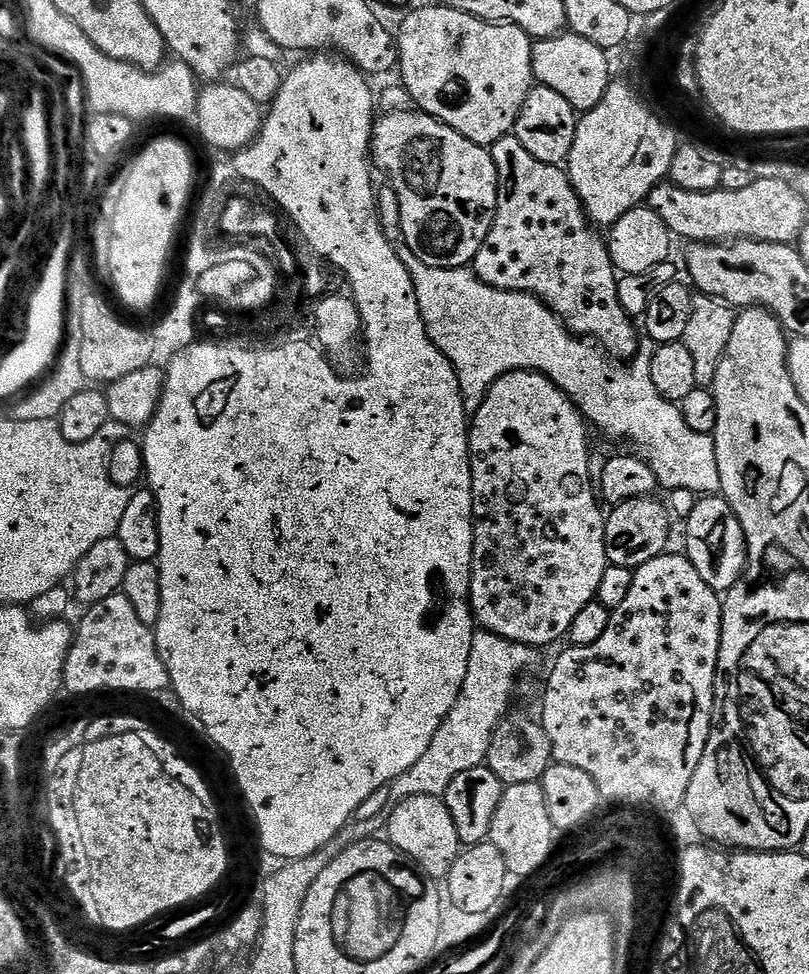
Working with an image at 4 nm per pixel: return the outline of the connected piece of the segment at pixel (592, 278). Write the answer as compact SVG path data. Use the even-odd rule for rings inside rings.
M512 134L491 145L490 151L498 170L498 206L490 234L486 234L486 242L482 242L482 250L478 250L474 261L477 278L498 290L529 292L531 296L537 296L555 316L559 316L572 335L598 342L613 358L635 356L638 351L636 328L632 325L635 323L633 317L622 310L622 302L618 302L618 273L612 265L608 245L584 212L567 171L558 164L538 162L538 158L534 158L534 154L530 154L530 150Z

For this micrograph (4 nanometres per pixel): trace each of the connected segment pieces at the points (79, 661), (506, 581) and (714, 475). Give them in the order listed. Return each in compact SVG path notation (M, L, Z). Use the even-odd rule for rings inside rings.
M123 591L110 594L110 598L102 598L102 602L91 605L88 612L74 628L72 645L66 658L64 667L63 687L71 686L76 692L84 692L99 687L131 688L134 693L160 692L169 687L167 663L158 654L156 633L153 628L146 626L142 618L138 618L130 598L124 596Z
M511 372L499 376L484 395L482 406L471 413L468 430L468 453L472 471L472 591L470 603L476 623L485 632L493 632L510 642L528 644L530 647L543 650L555 640L563 641L568 635L574 618L591 600L596 599L598 586L602 586L602 574L608 569L606 554L606 519L605 509L600 509L597 489L594 487L594 468L592 456L588 453L589 425L584 416L576 409L576 403L548 376L537 372Z
M679 407L669 408L672 408L669 412L660 412L653 418L652 437L648 440L647 455L656 475L657 485L668 492L690 490L697 494L719 493L720 475L715 439L706 434L698 434L698 430L690 430Z

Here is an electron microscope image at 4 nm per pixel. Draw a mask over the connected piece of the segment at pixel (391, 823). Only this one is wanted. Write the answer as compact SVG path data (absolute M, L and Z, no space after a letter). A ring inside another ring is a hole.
M407 797L391 809L387 820L387 839L393 848L404 853L423 875L429 878L447 877L450 866L454 866L454 862L460 856L462 845L458 838L458 830L454 826L454 818L450 818L450 810L444 805L441 797Z

